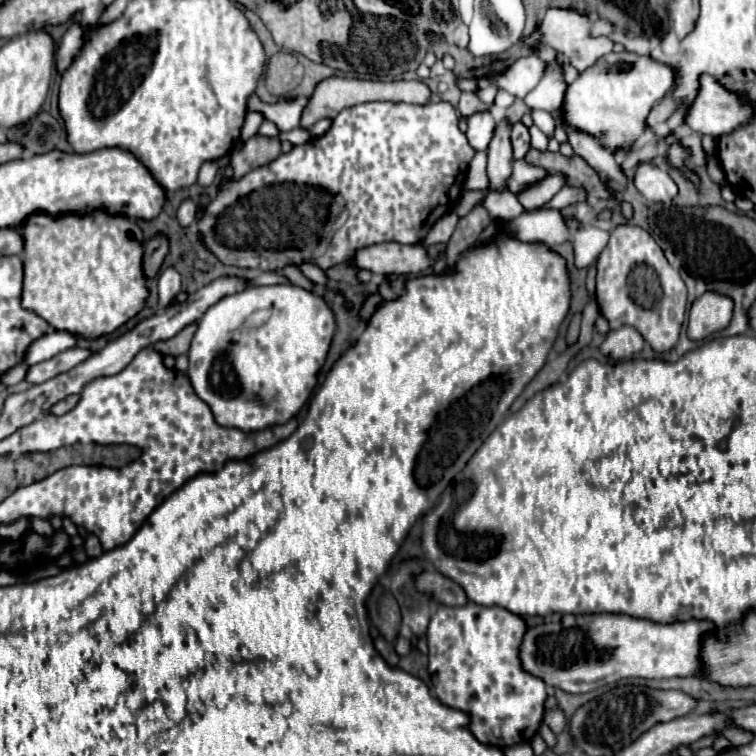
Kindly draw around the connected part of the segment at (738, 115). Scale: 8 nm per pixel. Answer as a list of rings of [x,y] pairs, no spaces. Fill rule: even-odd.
[[[704,74],[700,78],[700,94],[696,98],[696,102],[690,106],[690,112],[686,116],[686,124],[702,134],[712,134],[712,136],[724,136],[734,132],[736,128],[748,124],[754,116],[754,108],[750,102],[744,100],[742,94],[732,92],[728,88],[724,88],[720,84],[720,80],[716,76]]]

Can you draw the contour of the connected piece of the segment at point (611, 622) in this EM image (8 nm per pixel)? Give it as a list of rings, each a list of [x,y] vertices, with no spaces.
[[[578,614],[574,624],[568,628],[562,622],[544,622],[540,626],[528,628],[522,648],[520,660],[526,672],[542,678],[546,684],[560,688],[564,692],[582,694],[596,690],[604,684],[612,684],[622,678],[686,678],[704,672],[704,662],[700,656],[702,638],[706,634],[714,634],[718,630],[716,624],[708,620],[688,620],[674,624],[660,624],[646,618],[634,618],[628,614]]]

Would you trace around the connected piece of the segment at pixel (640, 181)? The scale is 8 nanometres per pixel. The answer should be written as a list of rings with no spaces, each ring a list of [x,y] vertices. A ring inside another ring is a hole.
[[[644,162],[636,170],[634,184],[646,201],[659,203],[664,208],[668,208],[678,194],[678,186],[670,178],[668,171],[658,168],[658,166],[652,166],[648,162]]]

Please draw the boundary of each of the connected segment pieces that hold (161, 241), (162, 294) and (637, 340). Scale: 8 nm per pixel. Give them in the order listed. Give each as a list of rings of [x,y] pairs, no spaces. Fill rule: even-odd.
[[[156,234],[144,244],[144,274],[148,278],[158,274],[166,254],[168,254],[168,238],[166,238],[166,234]]]
[[[166,268],[158,282],[158,302],[160,306],[170,306],[180,292],[180,274],[174,268]]]
[[[622,326],[620,330],[612,330],[606,334],[606,340],[600,344],[600,352],[610,360],[630,360],[644,346],[644,338],[636,334],[632,326]]]

